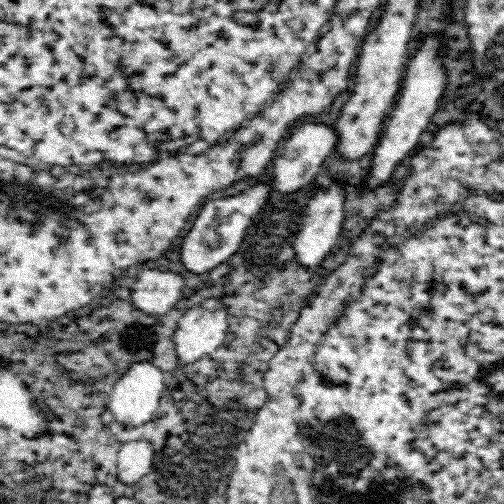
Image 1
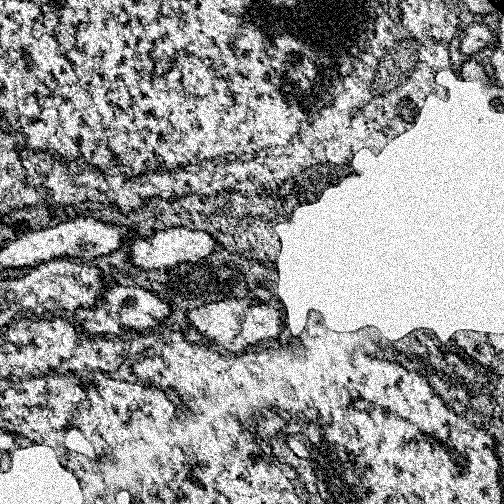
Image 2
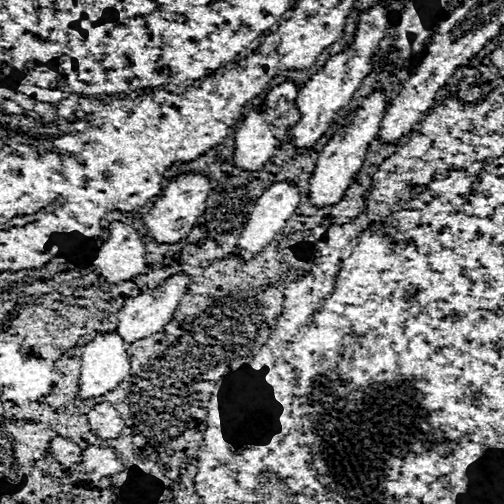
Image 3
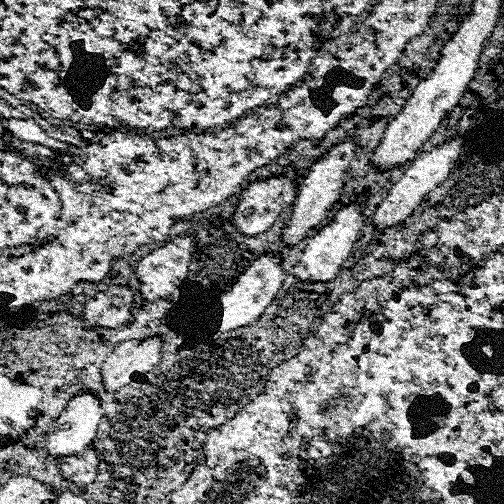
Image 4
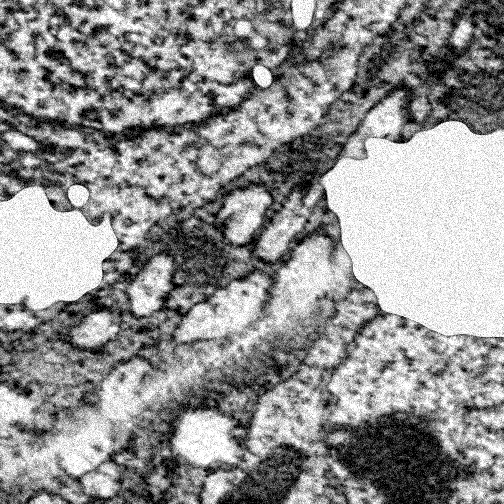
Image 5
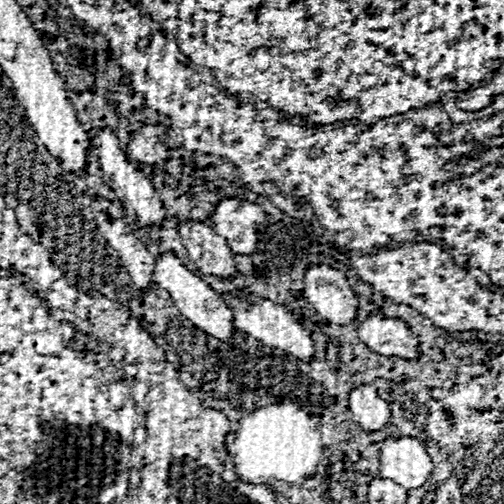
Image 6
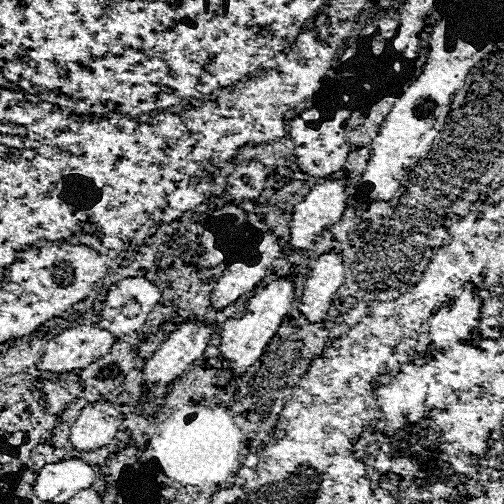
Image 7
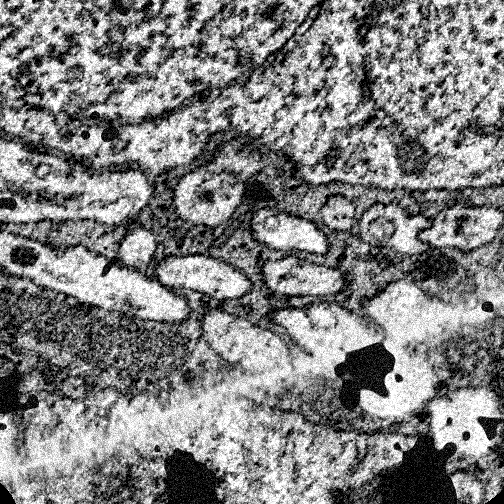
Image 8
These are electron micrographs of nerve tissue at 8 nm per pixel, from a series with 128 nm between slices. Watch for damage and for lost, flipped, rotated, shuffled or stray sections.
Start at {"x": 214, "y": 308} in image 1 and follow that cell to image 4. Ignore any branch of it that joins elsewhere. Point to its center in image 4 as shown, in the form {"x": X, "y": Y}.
{"x": 131, "y": 358}

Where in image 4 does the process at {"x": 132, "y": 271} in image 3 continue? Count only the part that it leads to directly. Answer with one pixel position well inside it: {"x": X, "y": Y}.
{"x": 113, "y": 309}

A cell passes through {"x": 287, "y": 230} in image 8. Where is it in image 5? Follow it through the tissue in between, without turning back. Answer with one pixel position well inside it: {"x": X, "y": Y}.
{"x": 243, "y": 211}

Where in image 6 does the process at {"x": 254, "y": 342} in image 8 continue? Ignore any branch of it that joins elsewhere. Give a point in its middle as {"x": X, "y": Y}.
{"x": 110, "y": 218}

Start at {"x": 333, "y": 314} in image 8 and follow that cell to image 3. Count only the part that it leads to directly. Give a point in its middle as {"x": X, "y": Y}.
{"x": 345, "y": 154}

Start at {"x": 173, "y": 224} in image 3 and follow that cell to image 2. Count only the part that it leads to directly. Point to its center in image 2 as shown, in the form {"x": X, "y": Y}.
{"x": 235, "y": 323}

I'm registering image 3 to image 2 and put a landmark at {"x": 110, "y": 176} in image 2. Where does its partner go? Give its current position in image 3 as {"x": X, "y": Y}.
{"x": 387, "y": 193}

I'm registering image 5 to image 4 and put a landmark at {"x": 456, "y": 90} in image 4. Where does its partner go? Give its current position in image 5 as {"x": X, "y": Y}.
{"x": 441, "y": 71}

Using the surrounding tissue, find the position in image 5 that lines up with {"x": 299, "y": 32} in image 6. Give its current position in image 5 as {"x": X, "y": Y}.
{"x": 166, "y": 35}

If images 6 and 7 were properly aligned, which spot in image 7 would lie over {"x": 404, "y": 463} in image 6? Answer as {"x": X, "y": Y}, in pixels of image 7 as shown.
{"x": 73, "y": 464}

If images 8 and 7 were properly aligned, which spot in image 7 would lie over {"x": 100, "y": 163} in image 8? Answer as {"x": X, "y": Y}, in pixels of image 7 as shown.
{"x": 306, "y": 83}

